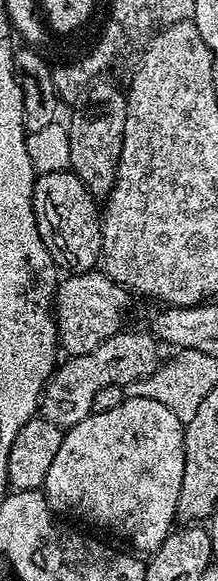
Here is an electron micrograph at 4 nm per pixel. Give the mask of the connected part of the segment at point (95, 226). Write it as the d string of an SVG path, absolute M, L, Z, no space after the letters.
M71 171L42 173L32 188L32 206L38 235L46 243L52 262L68 273L86 273L97 268L100 256L102 213L97 198Z

